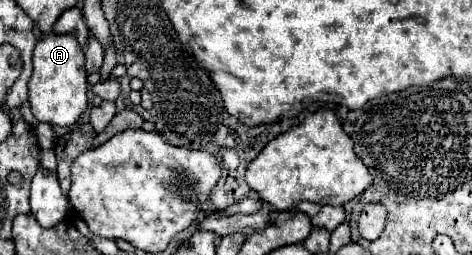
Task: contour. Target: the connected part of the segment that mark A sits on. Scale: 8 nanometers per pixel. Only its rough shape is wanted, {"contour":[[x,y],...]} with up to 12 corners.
{"contour":[[74,35],[34,49],[32,113],[74,125],[88,107],[84,51]]}

